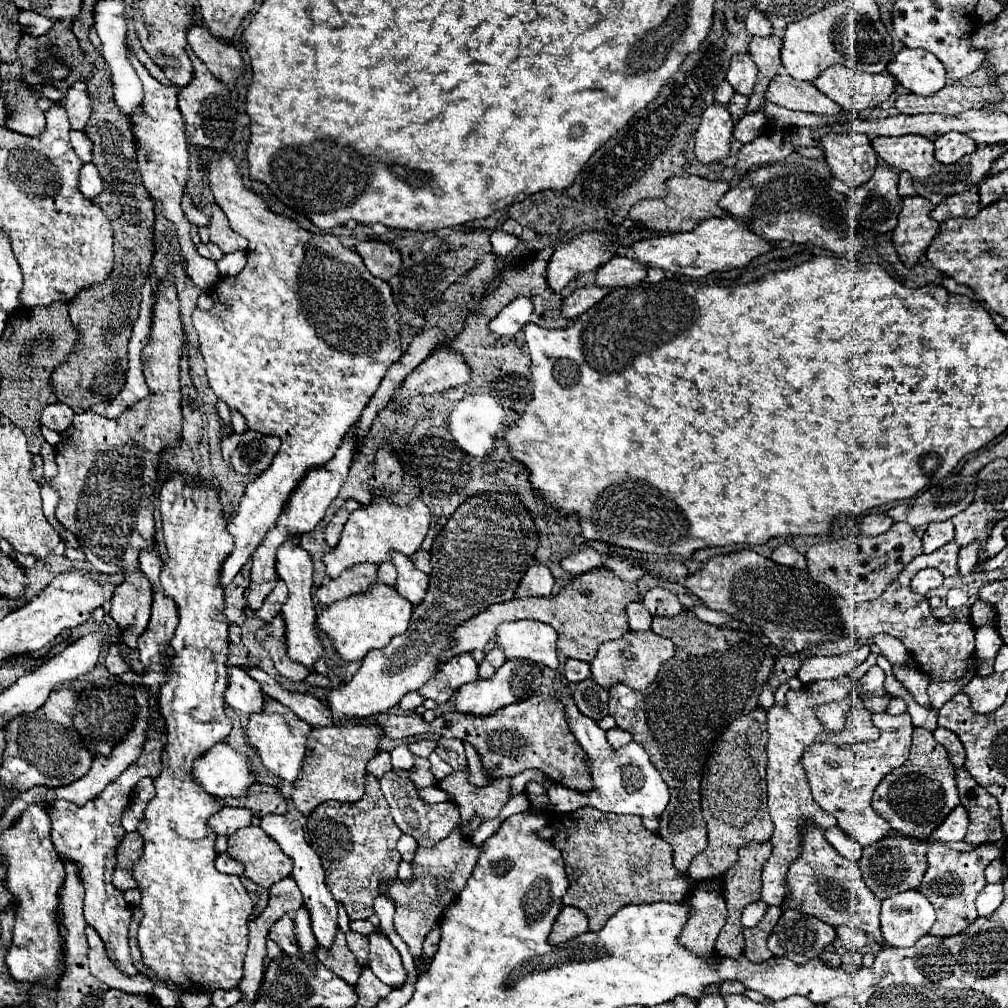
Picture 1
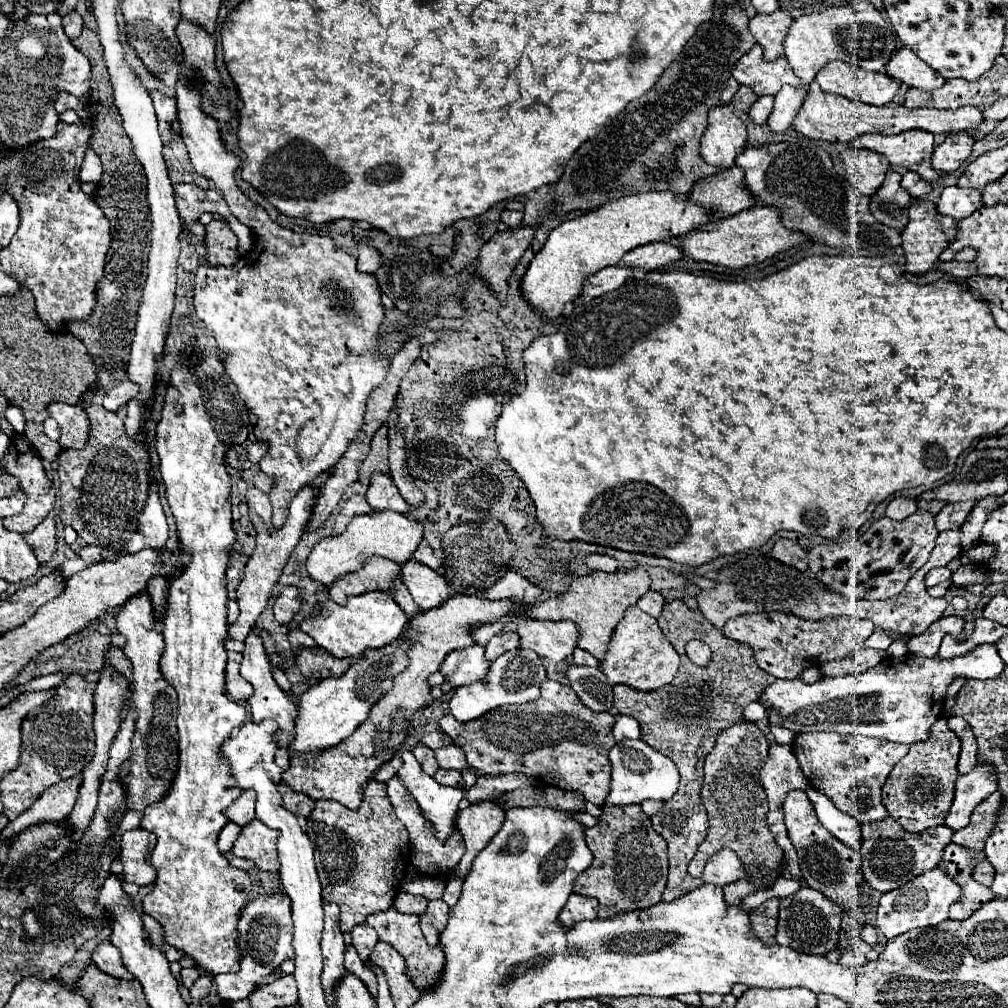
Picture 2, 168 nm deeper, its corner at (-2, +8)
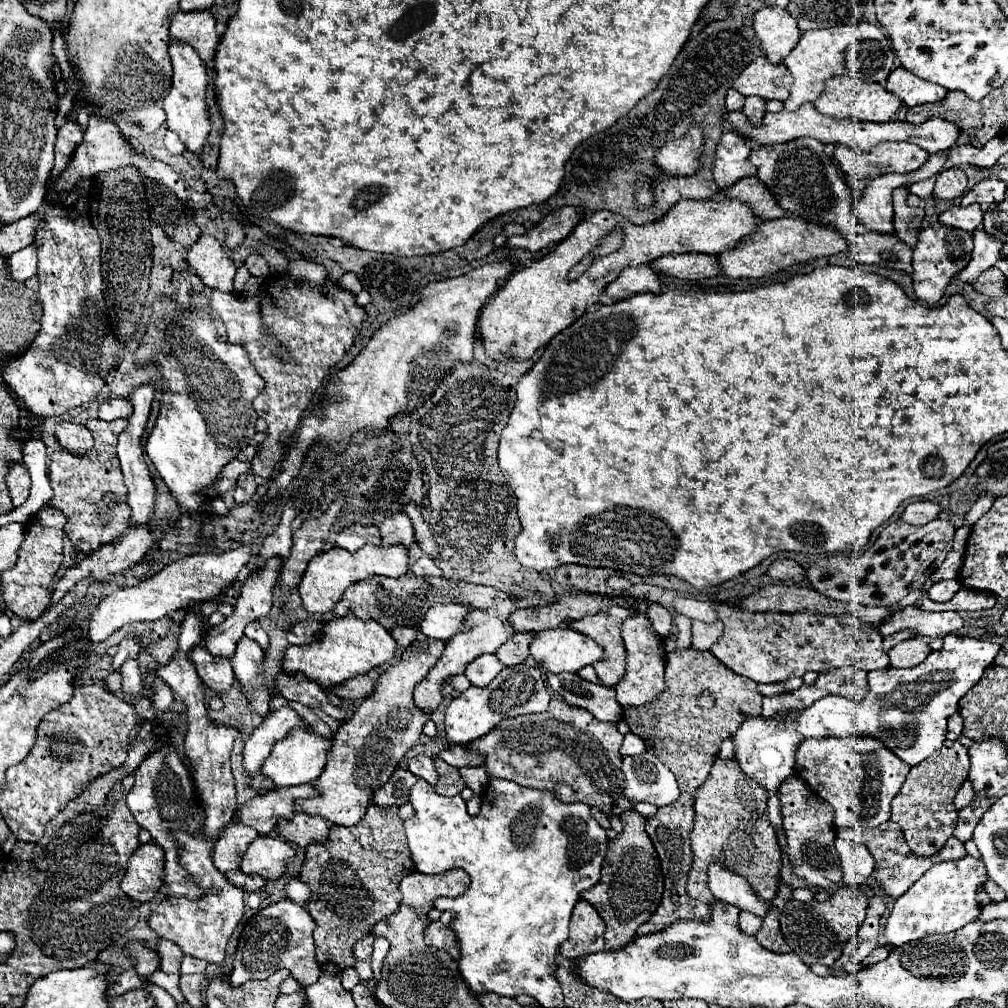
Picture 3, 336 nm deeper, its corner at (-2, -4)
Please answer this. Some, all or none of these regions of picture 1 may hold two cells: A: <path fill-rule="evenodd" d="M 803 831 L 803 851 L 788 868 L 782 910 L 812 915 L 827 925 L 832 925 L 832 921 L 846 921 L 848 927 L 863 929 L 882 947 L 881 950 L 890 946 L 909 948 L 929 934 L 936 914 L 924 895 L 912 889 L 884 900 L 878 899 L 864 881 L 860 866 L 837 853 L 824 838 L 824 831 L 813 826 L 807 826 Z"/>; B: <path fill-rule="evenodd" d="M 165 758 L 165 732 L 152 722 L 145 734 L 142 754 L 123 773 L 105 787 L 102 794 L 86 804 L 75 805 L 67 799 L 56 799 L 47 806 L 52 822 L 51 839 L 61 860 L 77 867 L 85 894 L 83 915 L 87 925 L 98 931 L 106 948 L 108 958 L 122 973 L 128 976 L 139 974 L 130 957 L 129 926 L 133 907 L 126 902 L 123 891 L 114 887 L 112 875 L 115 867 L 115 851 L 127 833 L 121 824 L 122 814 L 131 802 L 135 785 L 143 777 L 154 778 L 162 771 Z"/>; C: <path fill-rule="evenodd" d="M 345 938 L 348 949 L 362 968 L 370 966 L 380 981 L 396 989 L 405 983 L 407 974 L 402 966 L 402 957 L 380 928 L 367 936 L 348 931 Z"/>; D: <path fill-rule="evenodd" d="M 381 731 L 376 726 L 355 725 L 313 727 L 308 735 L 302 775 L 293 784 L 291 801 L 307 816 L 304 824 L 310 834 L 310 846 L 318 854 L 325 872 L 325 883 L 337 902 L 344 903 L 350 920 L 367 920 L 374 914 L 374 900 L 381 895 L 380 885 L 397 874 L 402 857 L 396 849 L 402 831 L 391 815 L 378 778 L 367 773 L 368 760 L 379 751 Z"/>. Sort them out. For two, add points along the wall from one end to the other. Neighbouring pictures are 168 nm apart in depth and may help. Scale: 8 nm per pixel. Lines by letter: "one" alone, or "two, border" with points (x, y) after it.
A: two, border (881, 900), (879, 912), (880, 930), (883, 938), (891, 945)
B: one
C: two, border (367, 936), (368, 951), (369, 965)
D: two, border (367, 773), (364, 778), (363, 794), (357, 800), (324, 800), (307, 816)

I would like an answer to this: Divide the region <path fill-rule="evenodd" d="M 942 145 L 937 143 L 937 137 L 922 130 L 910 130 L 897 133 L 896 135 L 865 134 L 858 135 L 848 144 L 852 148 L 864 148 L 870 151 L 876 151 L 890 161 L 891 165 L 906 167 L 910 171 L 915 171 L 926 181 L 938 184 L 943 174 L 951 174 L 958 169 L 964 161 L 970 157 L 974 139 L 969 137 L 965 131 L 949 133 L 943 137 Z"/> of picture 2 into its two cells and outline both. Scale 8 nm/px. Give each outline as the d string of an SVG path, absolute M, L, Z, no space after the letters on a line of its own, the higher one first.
M910 130L896 135L858 135L848 144L852 148L876 151L890 161L891 165L915 171L926 181L938 184L941 173L932 167L931 157L937 137L922 130Z
M965 131L949 133L943 137L942 145L936 143L931 157L932 167L943 174L951 174L970 157L974 139Z

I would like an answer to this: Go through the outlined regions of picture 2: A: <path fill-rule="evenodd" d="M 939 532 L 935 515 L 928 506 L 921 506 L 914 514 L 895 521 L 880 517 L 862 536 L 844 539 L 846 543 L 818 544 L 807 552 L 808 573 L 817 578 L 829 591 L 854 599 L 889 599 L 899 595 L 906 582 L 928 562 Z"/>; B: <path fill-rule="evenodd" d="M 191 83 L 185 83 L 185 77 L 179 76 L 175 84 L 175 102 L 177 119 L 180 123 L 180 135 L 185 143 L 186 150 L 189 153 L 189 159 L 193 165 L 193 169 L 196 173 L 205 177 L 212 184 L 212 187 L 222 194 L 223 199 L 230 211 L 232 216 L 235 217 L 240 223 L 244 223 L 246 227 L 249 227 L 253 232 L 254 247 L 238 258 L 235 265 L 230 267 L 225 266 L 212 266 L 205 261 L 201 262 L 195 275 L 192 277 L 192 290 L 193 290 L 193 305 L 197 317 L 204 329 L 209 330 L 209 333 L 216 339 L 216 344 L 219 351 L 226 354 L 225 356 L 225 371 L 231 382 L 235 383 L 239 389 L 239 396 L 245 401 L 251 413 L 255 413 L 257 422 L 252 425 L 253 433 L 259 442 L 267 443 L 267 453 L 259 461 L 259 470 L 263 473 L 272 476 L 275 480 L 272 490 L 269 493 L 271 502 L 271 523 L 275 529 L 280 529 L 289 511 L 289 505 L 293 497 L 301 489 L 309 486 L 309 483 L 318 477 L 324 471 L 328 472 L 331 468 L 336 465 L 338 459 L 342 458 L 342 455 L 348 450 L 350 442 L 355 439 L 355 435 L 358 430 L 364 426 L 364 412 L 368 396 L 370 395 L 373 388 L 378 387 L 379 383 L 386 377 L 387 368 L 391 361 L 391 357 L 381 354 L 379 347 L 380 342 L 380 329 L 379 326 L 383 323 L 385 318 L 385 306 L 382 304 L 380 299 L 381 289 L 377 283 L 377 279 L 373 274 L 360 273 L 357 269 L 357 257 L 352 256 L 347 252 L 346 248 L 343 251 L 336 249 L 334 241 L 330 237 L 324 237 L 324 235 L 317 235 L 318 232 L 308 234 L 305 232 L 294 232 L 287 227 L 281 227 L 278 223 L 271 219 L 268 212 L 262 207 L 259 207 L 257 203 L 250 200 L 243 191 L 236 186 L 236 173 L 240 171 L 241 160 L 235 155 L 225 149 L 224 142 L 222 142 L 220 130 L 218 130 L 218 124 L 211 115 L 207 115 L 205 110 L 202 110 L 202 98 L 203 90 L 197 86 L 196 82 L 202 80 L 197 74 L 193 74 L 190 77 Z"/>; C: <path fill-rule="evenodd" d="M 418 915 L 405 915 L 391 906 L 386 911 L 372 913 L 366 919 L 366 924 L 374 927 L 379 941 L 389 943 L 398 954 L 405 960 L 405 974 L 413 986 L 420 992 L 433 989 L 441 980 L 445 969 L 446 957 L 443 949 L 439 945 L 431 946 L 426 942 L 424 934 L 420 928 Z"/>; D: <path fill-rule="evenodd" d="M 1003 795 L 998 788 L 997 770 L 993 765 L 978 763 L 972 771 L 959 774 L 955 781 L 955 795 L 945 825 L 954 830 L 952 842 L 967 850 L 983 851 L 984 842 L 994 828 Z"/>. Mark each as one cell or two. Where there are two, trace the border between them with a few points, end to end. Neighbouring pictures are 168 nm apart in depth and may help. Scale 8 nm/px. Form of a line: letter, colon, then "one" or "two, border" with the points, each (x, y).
A: one
B: one
C: one
D: two, border (998, 790), (986, 796), (973, 809), (965, 826), (954, 830)

